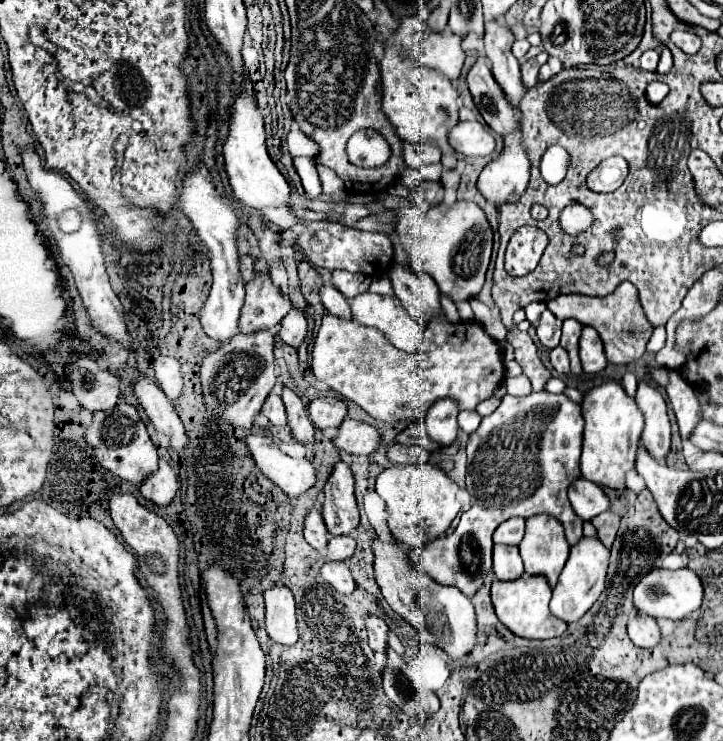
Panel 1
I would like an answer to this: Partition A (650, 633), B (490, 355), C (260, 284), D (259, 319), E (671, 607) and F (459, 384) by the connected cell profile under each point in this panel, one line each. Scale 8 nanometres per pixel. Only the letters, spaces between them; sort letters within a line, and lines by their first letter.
A
B F
C D
E

